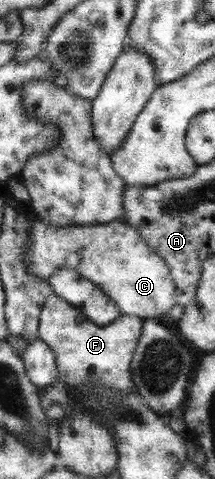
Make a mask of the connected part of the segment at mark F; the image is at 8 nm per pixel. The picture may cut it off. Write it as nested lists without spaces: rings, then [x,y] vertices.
[[[52,292],[44,301],[37,337],[54,351],[59,380],[67,386],[69,392],[76,393],[89,378],[97,378],[103,386],[131,392],[135,388],[131,364],[143,321],[143,318],[120,313],[115,321],[107,325],[95,325],[77,308]]]

